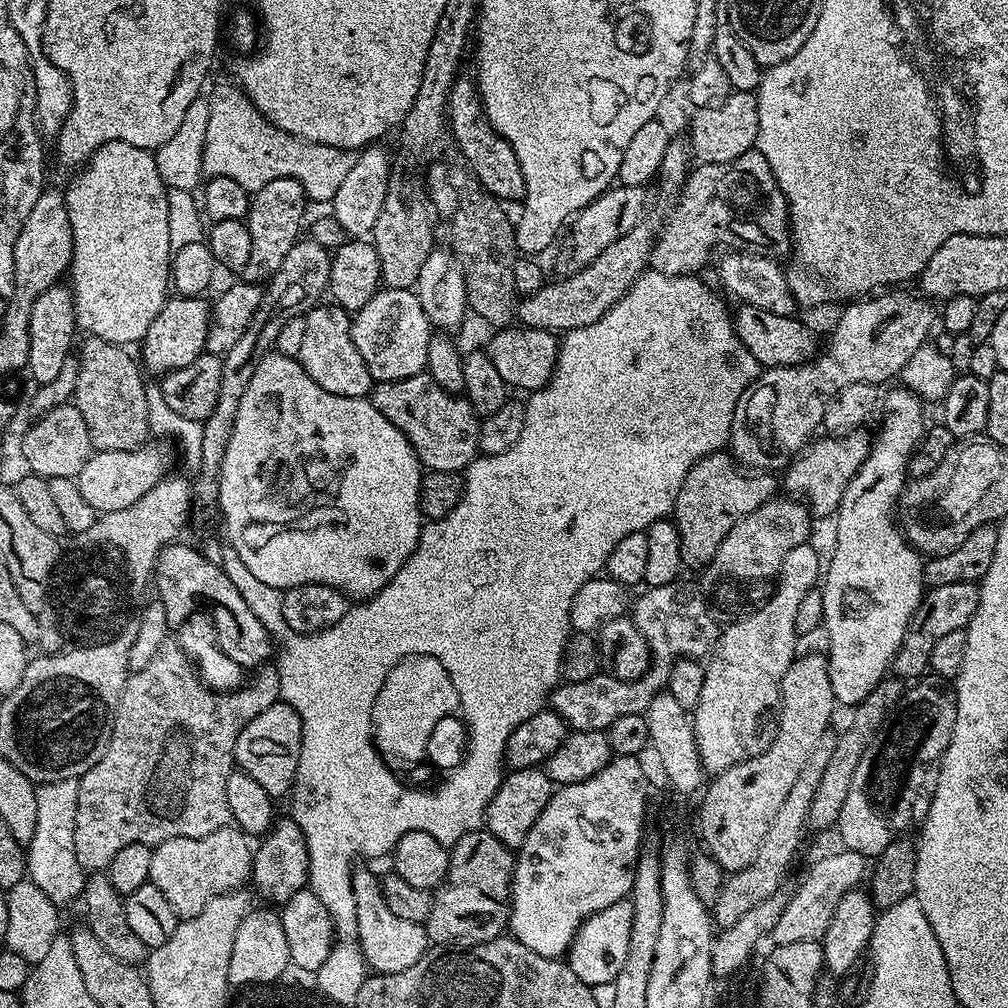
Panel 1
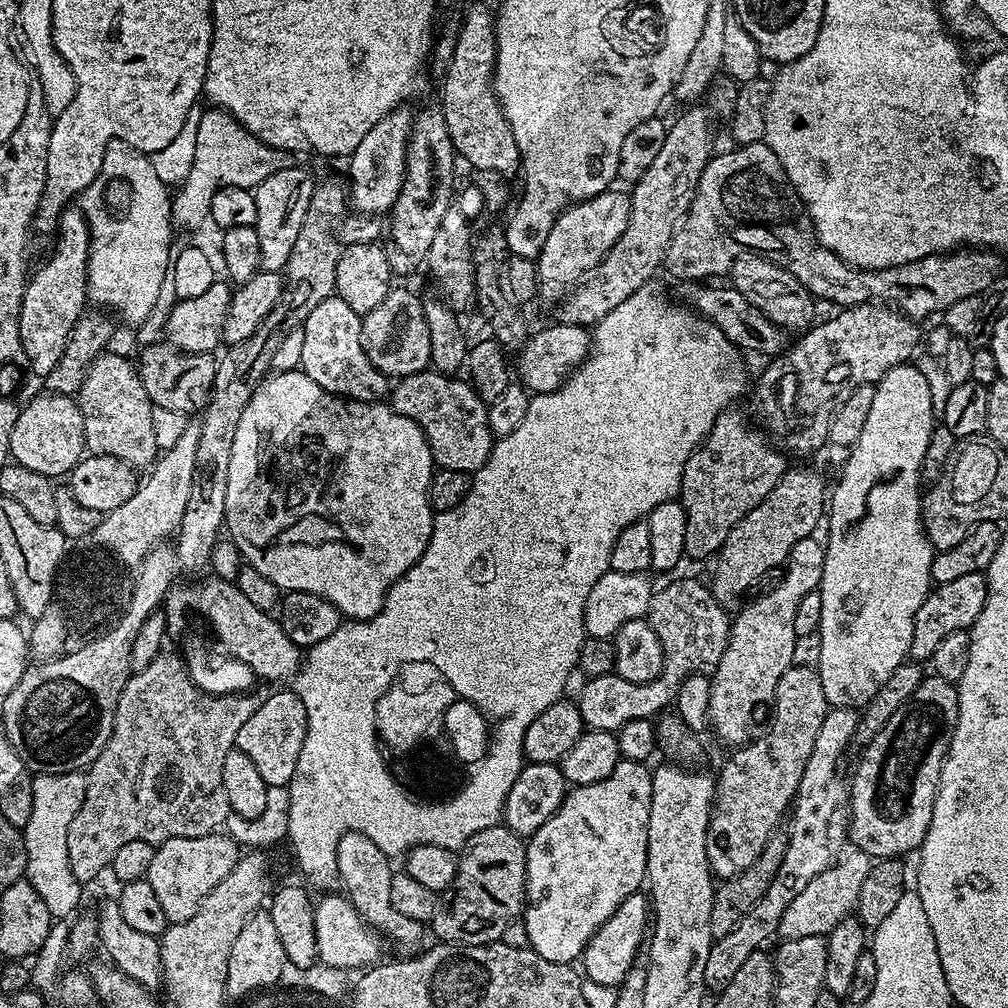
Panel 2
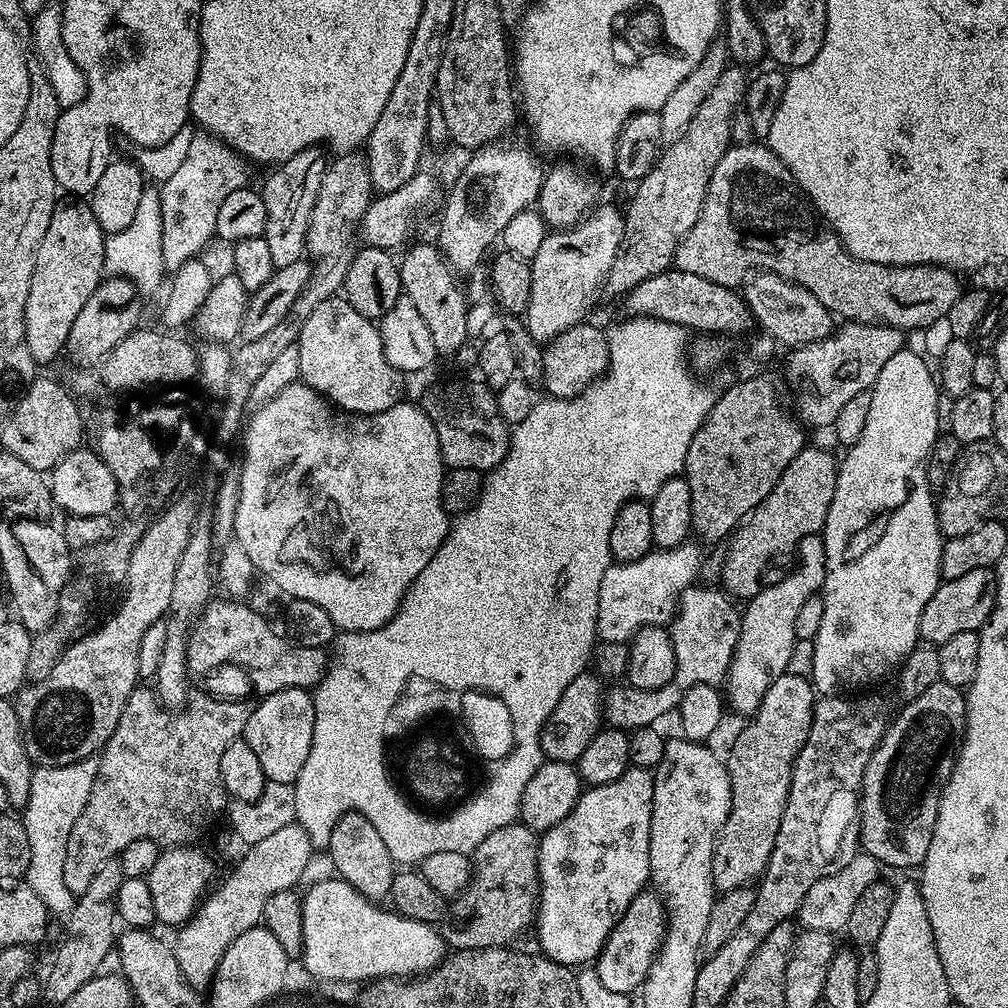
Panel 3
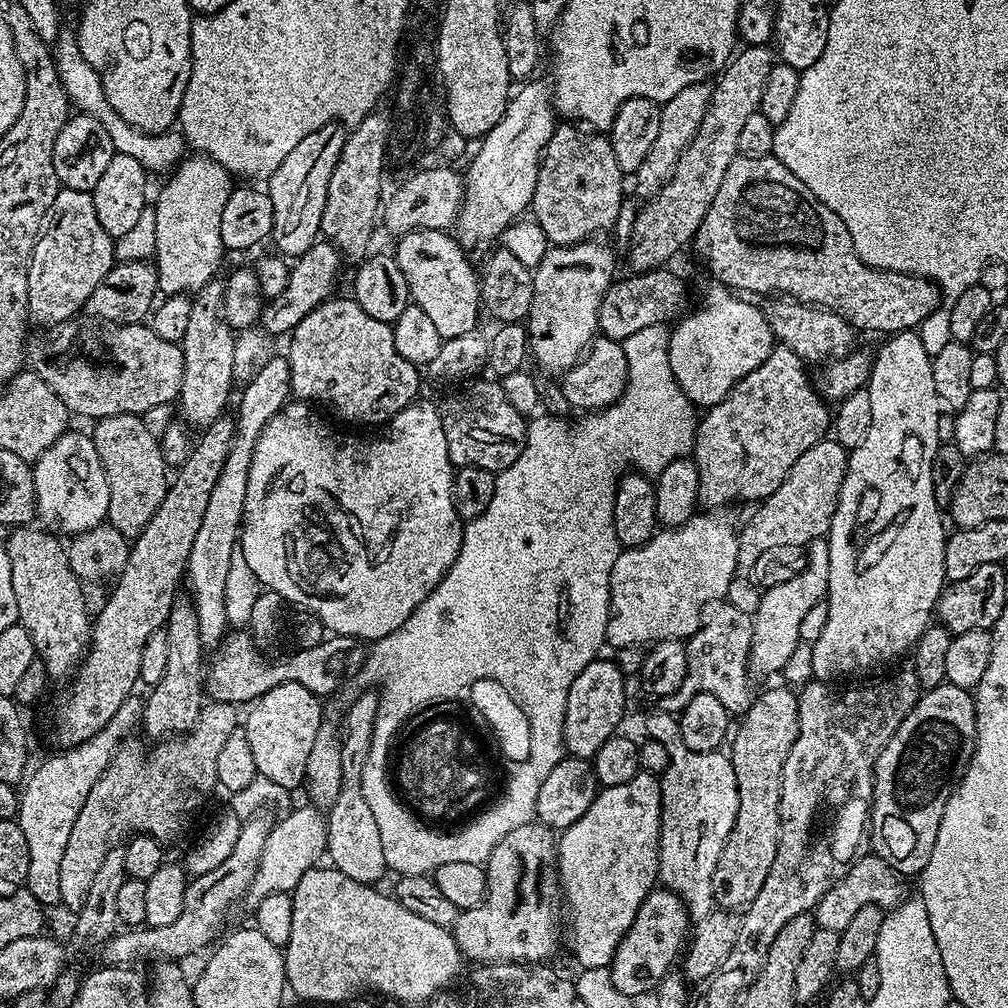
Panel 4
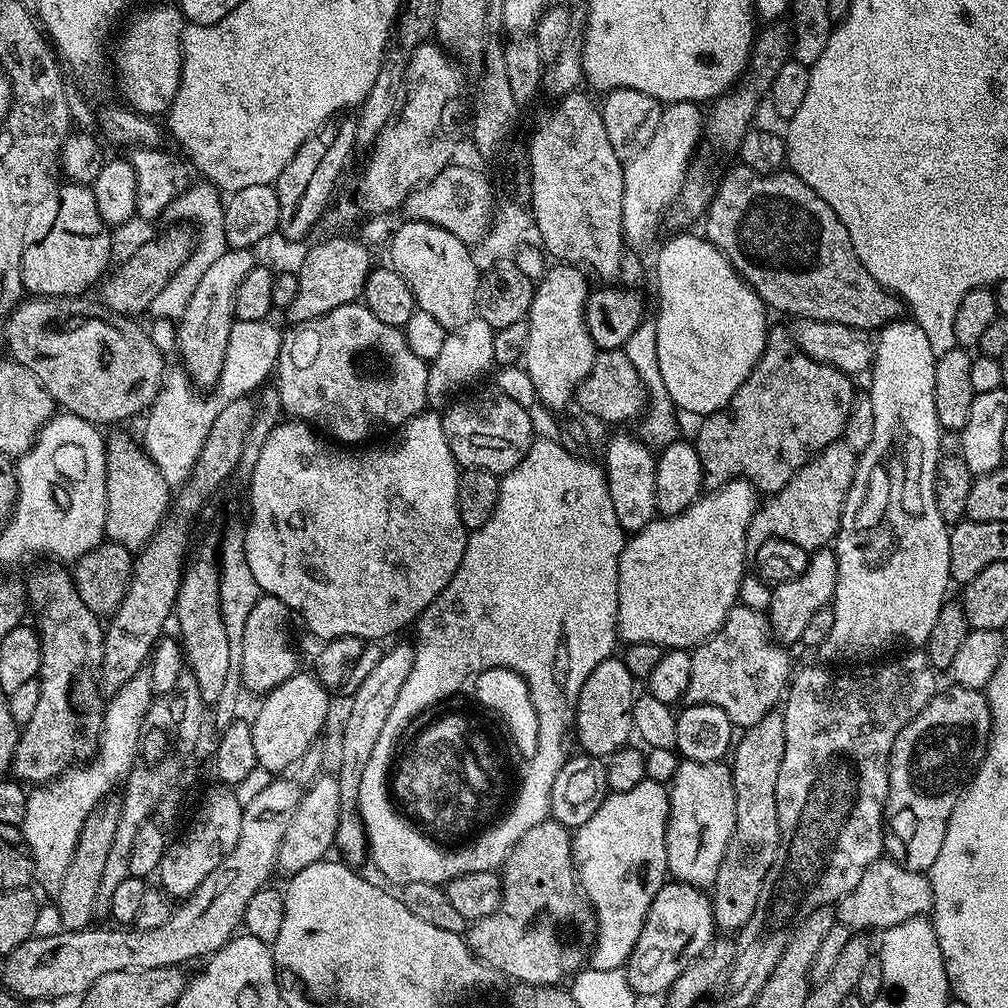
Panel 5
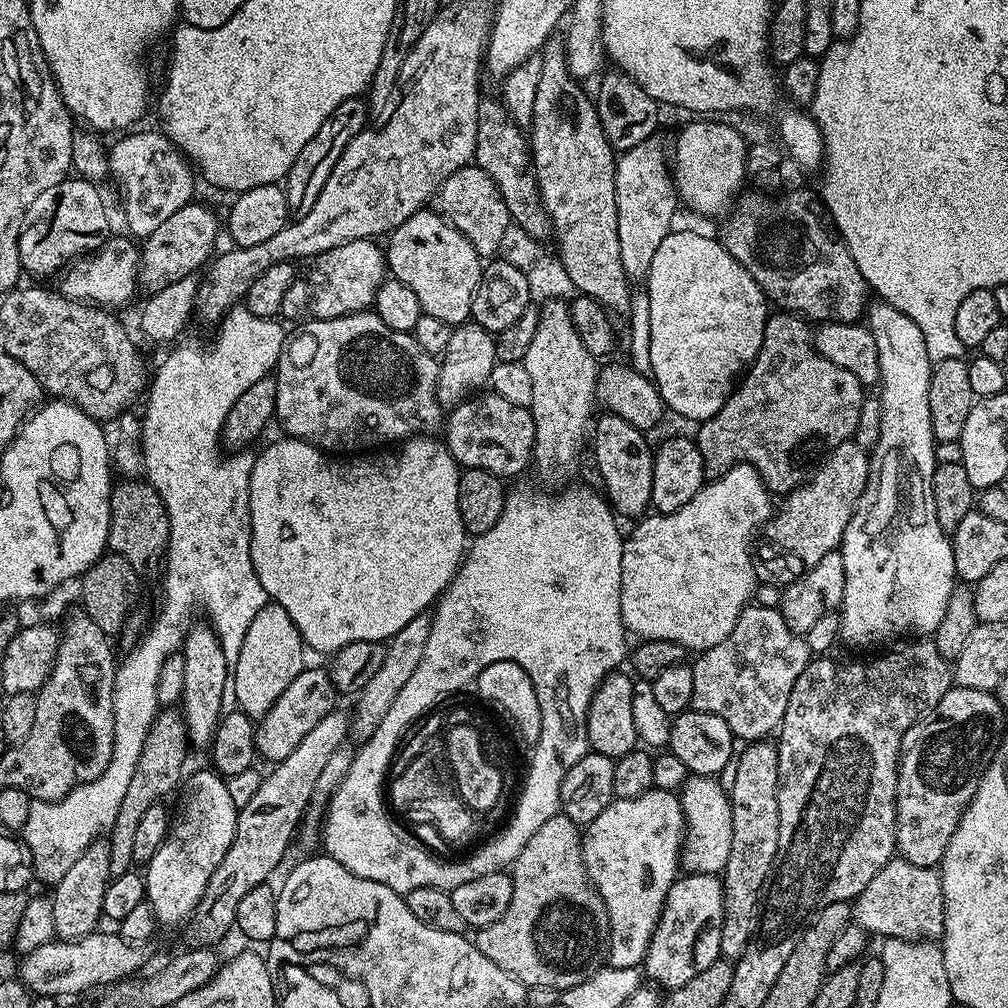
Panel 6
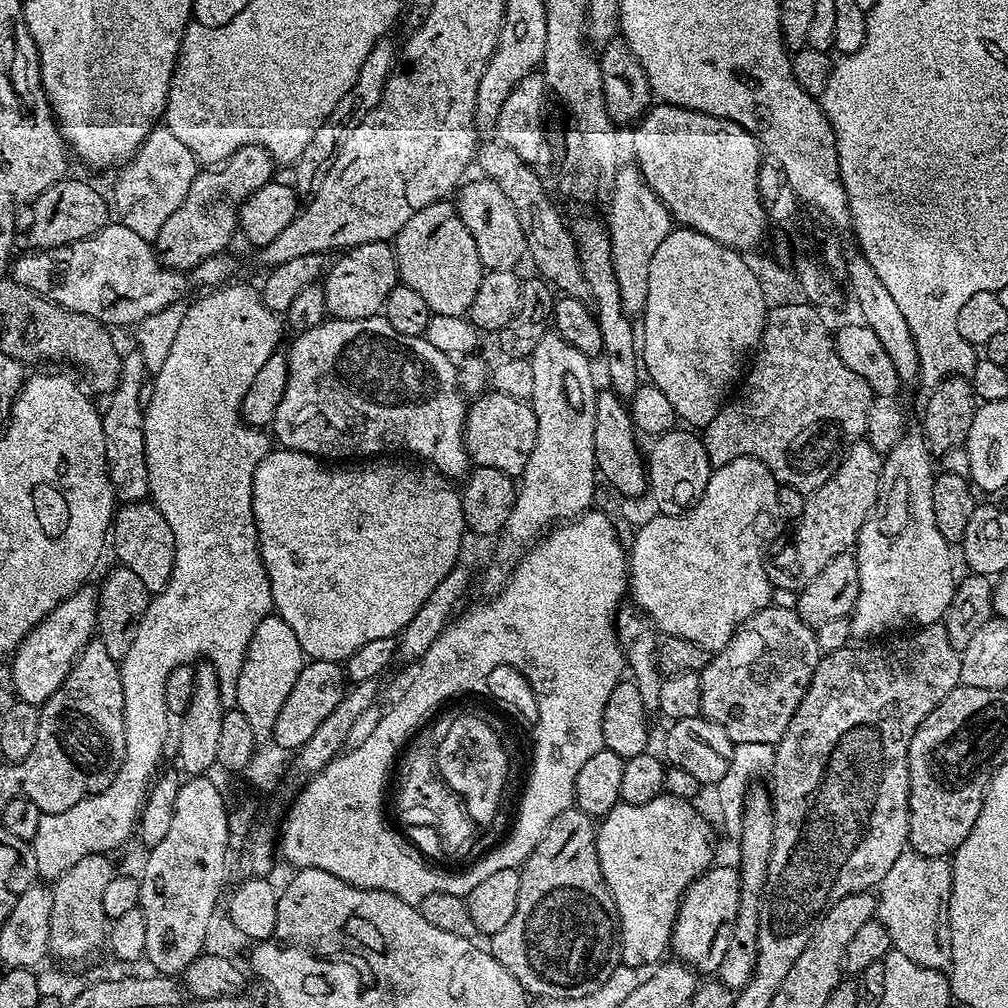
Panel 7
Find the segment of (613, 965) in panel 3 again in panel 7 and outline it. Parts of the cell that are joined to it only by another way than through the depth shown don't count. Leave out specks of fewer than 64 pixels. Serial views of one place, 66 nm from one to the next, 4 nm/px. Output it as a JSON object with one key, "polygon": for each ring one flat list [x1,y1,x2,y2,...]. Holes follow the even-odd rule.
{"polygon":[[709,867,680,897,680,909,672,927,670,952,679,963,688,965,697,974,716,974,722,966,722,957,730,942,732,927,736,921,740,897,740,873,735,867]]}

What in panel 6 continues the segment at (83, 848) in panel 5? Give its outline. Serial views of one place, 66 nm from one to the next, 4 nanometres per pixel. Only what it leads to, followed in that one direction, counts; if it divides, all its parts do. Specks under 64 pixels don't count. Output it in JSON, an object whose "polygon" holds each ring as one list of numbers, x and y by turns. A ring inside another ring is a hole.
{"polygon":[[98,838,84,851,82,858,66,870,62,882,58,882,51,889,52,904,50,900,50,928,59,939,81,940,83,936,97,931,101,927,100,920,104,916,102,898,106,894,110,874,110,846,108,840]]}

